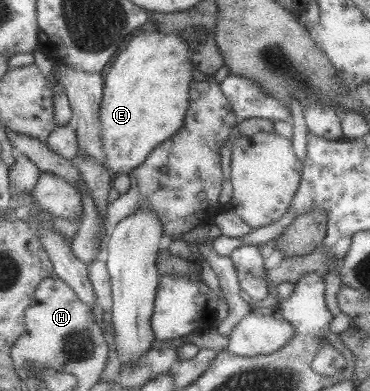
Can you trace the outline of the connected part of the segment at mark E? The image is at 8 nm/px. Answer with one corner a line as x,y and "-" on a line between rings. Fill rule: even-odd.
138,34
112,62
104,76
99,107
103,165
113,176
140,166
156,146
184,123
188,92
195,70
190,43
178,34

